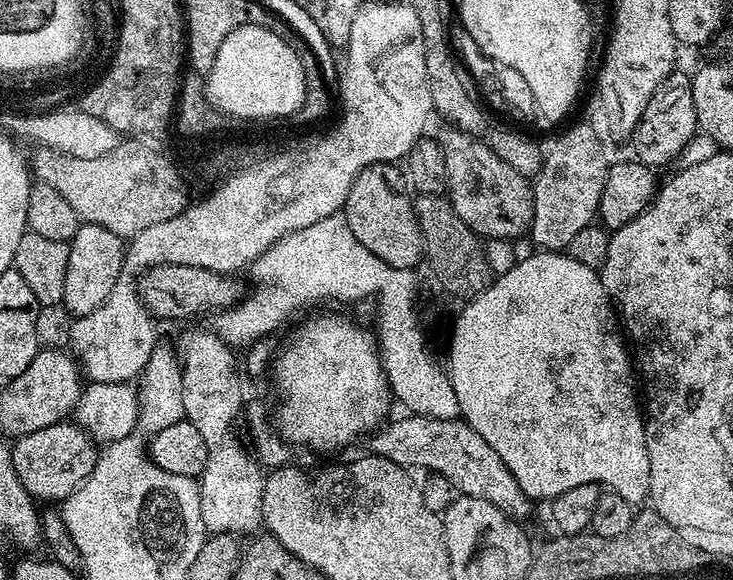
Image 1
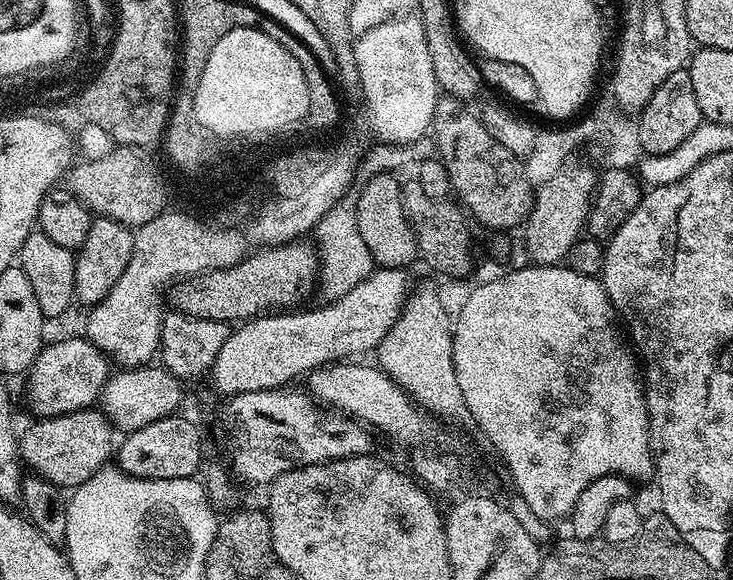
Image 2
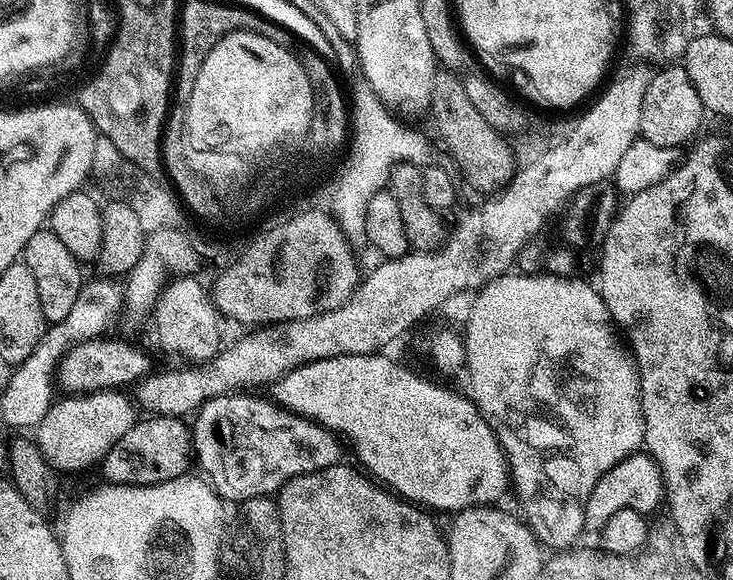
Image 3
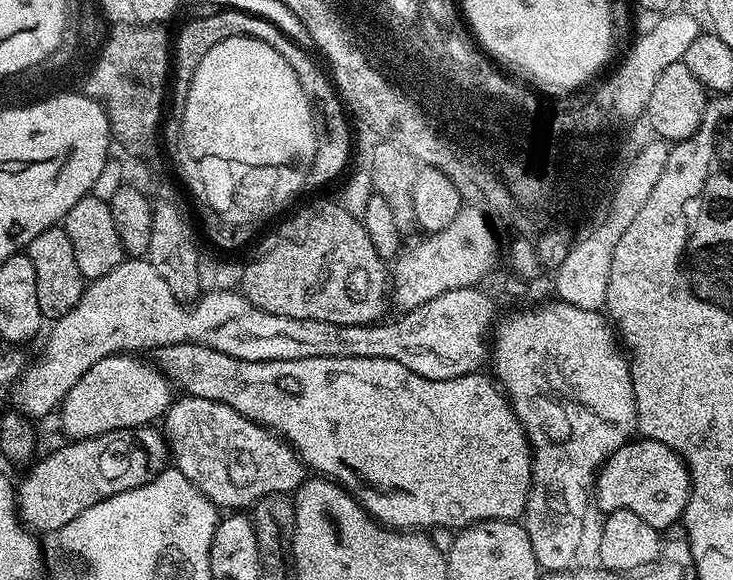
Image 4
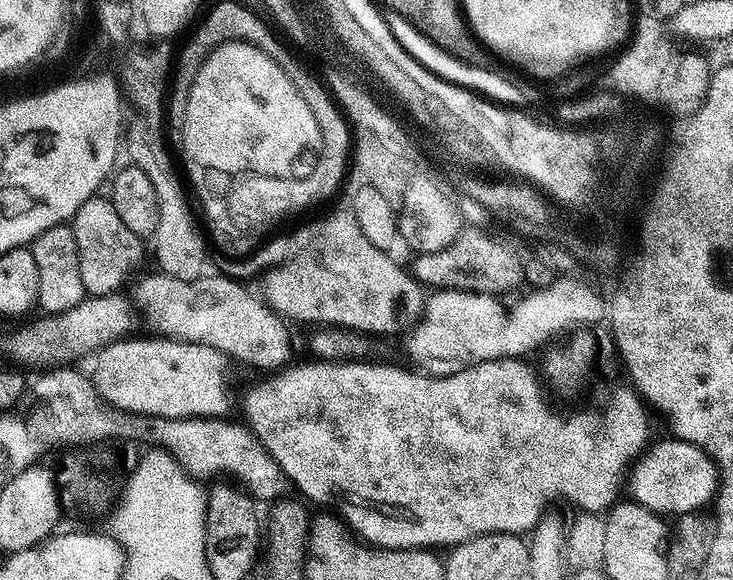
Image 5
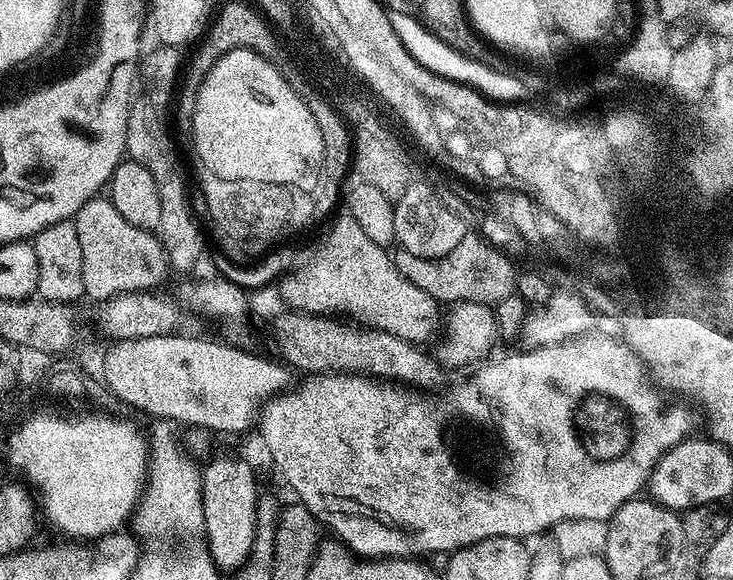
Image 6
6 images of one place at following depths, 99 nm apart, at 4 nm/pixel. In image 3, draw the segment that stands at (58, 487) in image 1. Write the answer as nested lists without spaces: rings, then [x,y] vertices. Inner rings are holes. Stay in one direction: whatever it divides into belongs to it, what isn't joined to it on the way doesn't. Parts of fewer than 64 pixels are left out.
[[[105,390],[68,394],[63,397],[65,400],[53,402],[46,418],[36,425],[34,439],[57,473],[78,472],[91,464],[97,465],[114,442],[136,425],[138,413],[126,393],[124,390]]]

